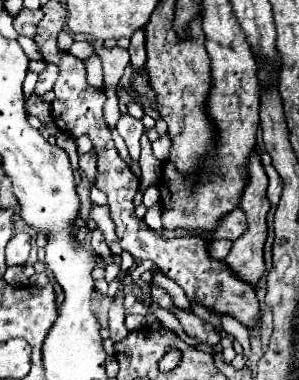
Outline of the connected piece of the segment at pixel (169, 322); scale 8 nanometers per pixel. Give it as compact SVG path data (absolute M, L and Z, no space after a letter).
M154 303L151 304L150 308L162 322L163 326L176 333L183 341L185 341L185 343L191 346L199 344L198 341L195 341L195 339L189 337L185 331L183 331L178 319L172 313L159 308Z

